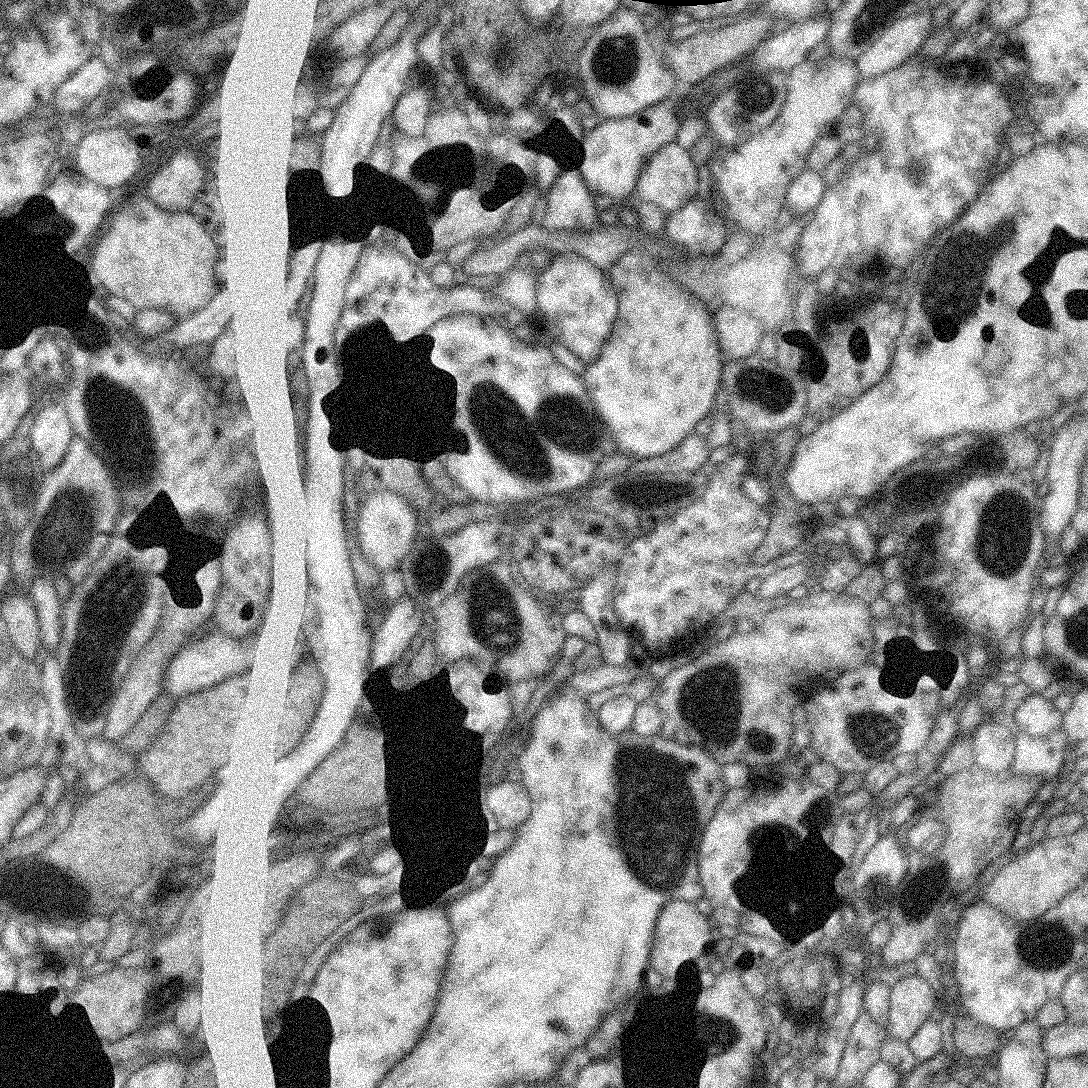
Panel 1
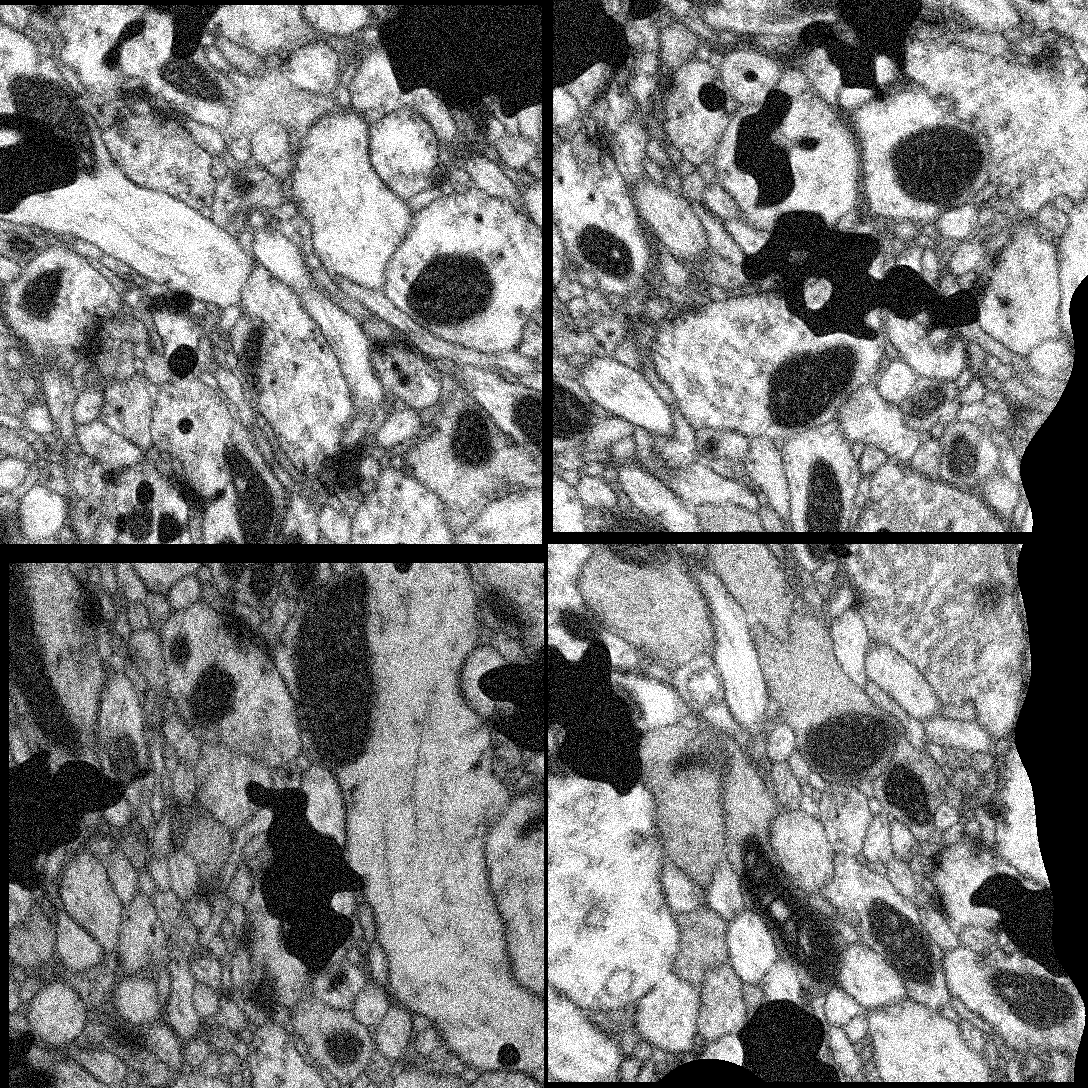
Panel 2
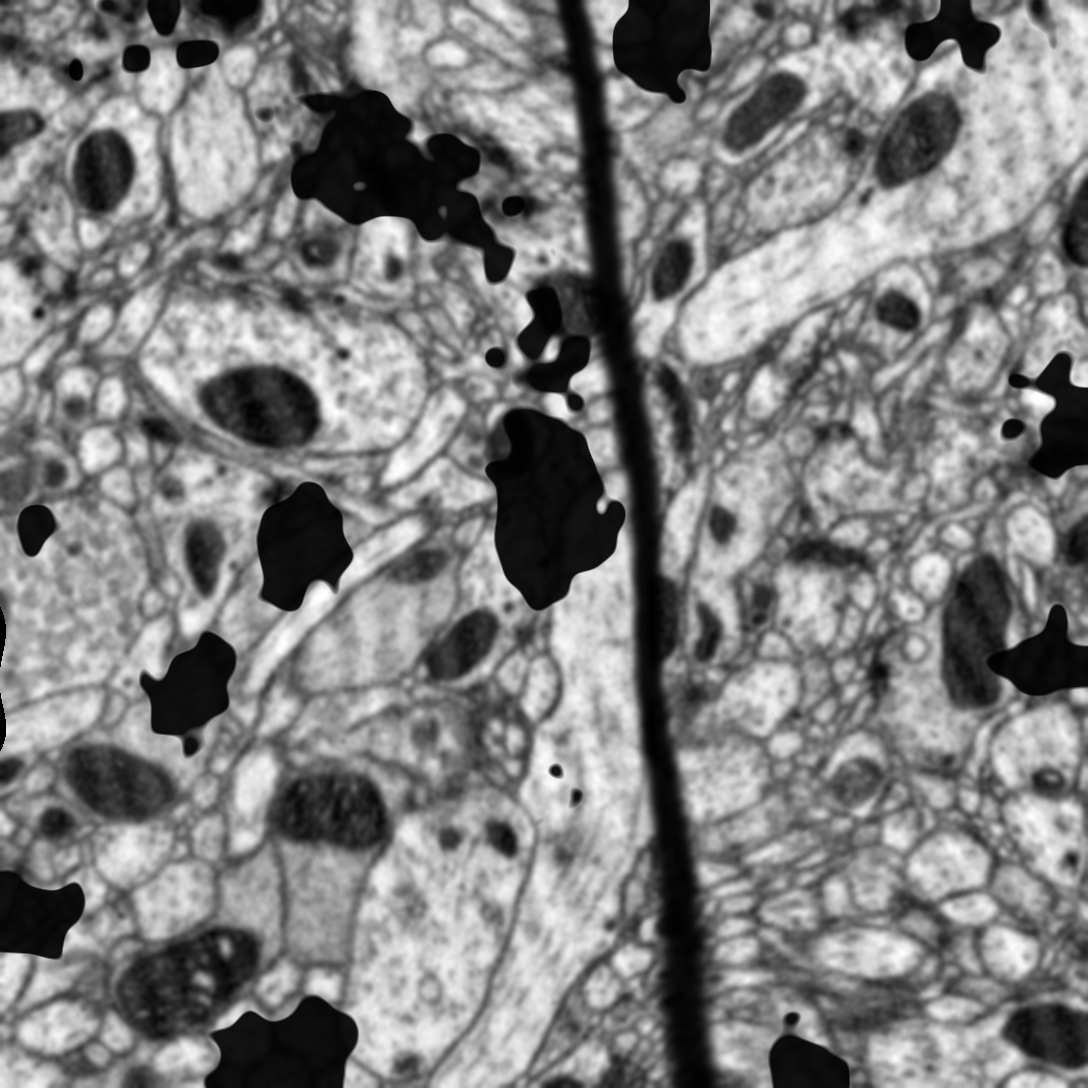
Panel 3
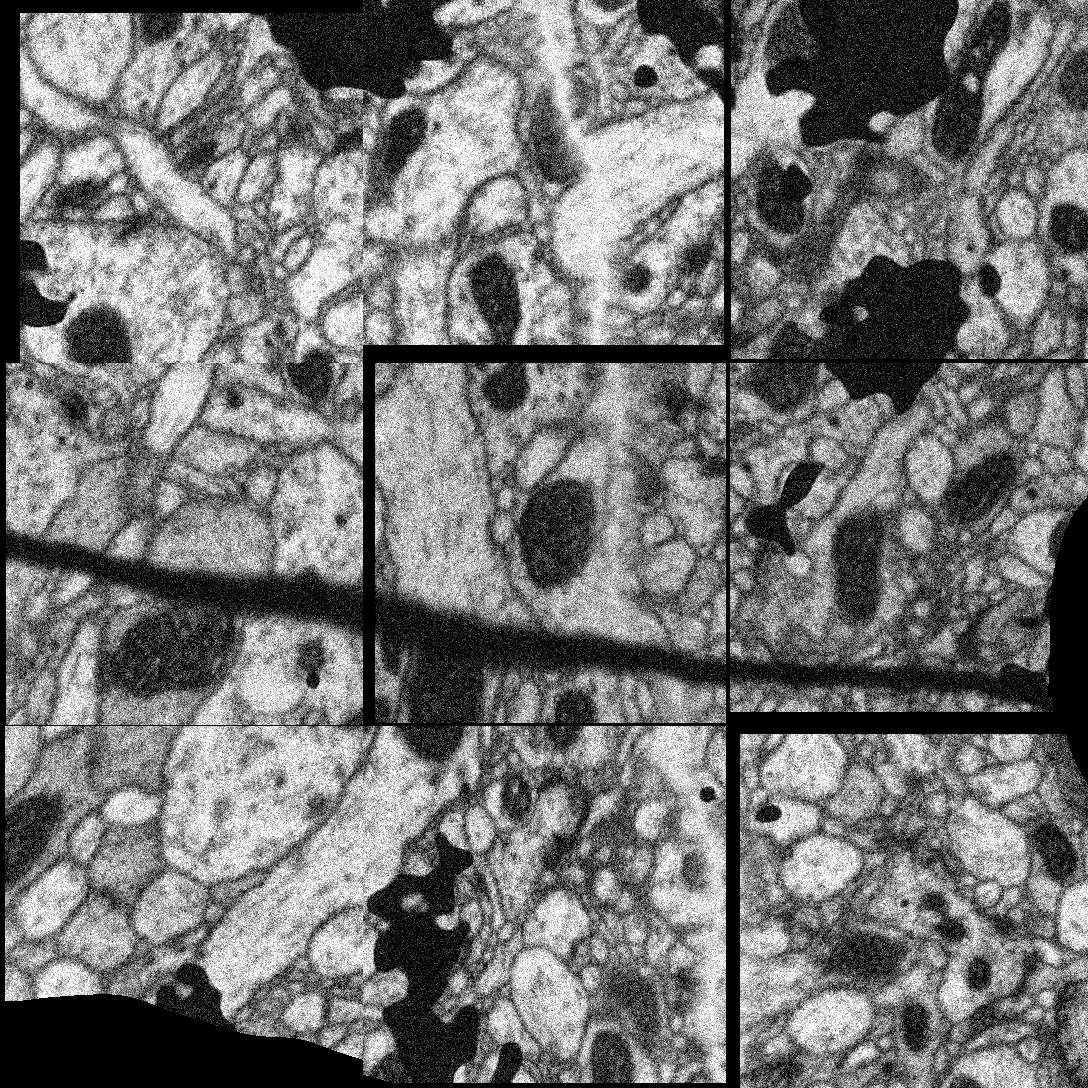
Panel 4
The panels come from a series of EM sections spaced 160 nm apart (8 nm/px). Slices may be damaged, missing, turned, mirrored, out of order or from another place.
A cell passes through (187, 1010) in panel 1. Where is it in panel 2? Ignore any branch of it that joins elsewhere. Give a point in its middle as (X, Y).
(723, 891)

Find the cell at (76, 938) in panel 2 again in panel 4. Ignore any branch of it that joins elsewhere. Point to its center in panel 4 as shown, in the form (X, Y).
(788, 820)

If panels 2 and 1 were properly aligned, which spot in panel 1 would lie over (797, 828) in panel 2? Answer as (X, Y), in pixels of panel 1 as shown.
(92, 991)

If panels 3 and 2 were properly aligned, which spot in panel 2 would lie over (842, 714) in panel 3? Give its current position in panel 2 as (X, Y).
(138, 675)

